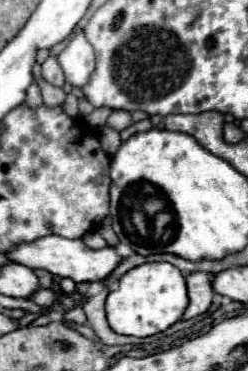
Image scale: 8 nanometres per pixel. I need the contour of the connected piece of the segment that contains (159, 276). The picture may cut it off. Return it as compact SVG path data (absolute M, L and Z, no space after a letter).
M152 262L132 268L130 272L126 272L126 276L120 278L118 290L110 292L106 298L106 314L110 328L118 334L138 338L164 332L178 320L182 320L186 308L188 308L186 280L178 272L178 268L166 262Z

